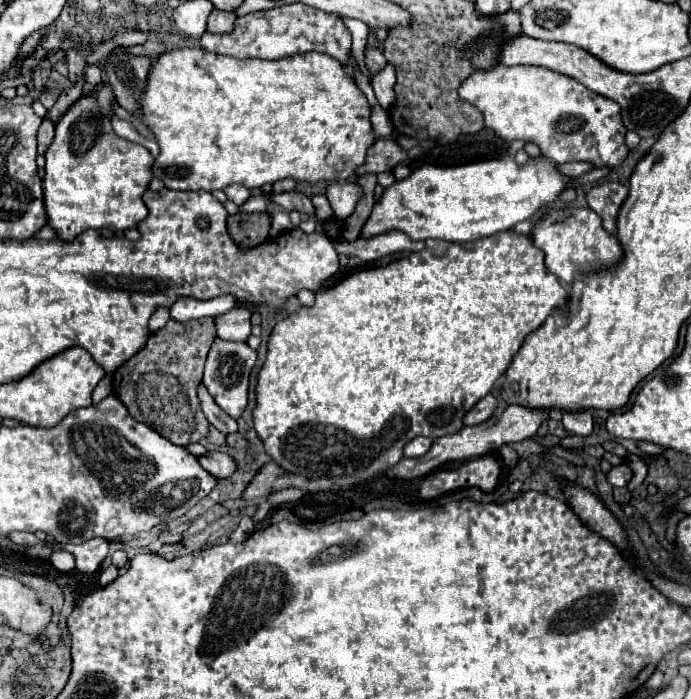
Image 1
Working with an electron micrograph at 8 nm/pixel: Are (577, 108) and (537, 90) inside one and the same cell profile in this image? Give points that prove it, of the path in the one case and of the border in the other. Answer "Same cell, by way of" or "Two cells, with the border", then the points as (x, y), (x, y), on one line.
Same cell, by way of (555, 104)

